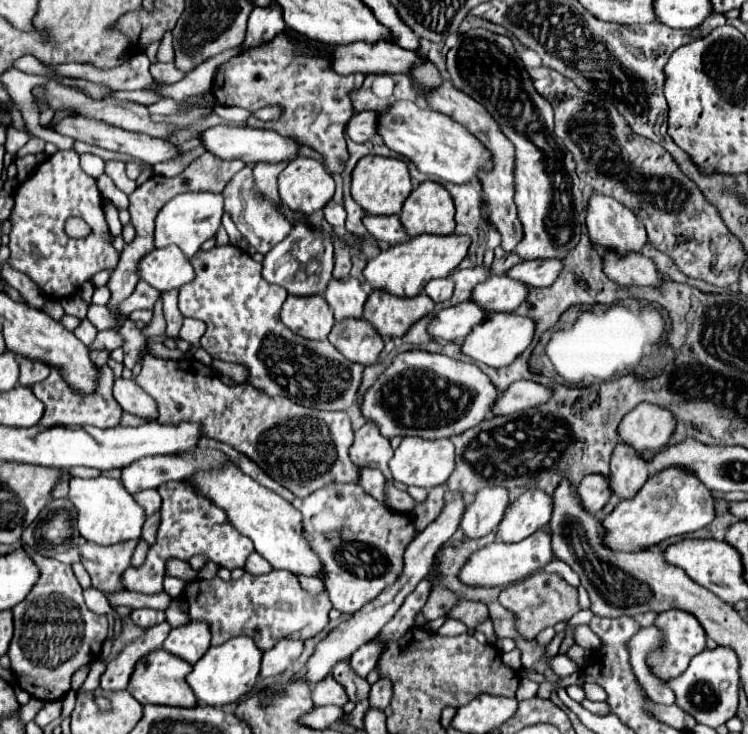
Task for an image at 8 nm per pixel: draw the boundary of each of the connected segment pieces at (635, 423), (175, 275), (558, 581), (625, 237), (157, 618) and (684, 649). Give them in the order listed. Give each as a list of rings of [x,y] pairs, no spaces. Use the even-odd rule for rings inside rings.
[[[653,403],[637,405],[619,425],[619,437],[623,443],[635,447],[637,451],[663,447],[677,427],[677,419]]]
[[[179,247],[153,249],[139,261],[137,271],[145,283],[161,293],[169,289],[179,289],[195,277],[189,259],[181,253]]]
[[[545,571],[505,587],[499,595],[499,603],[517,615],[517,629],[527,639],[537,637],[545,627],[553,627],[559,621],[569,621],[579,611],[577,587],[567,585],[559,575],[549,575]]]
[[[599,193],[589,199],[587,229],[595,245],[613,247],[619,253],[641,251],[647,243],[645,227],[637,215],[617,199]]]
[[[135,609],[135,611],[131,613],[131,619],[135,621],[137,627],[149,629],[149,627],[165,621],[165,613],[159,611],[159,609]]]
[[[681,609],[659,613],[655,625],[665,633],[665,647],[649,657],[649,665],[661,679],[673,679],[681,675],[689,661],[705,649],[707,635],[697,617]]]

